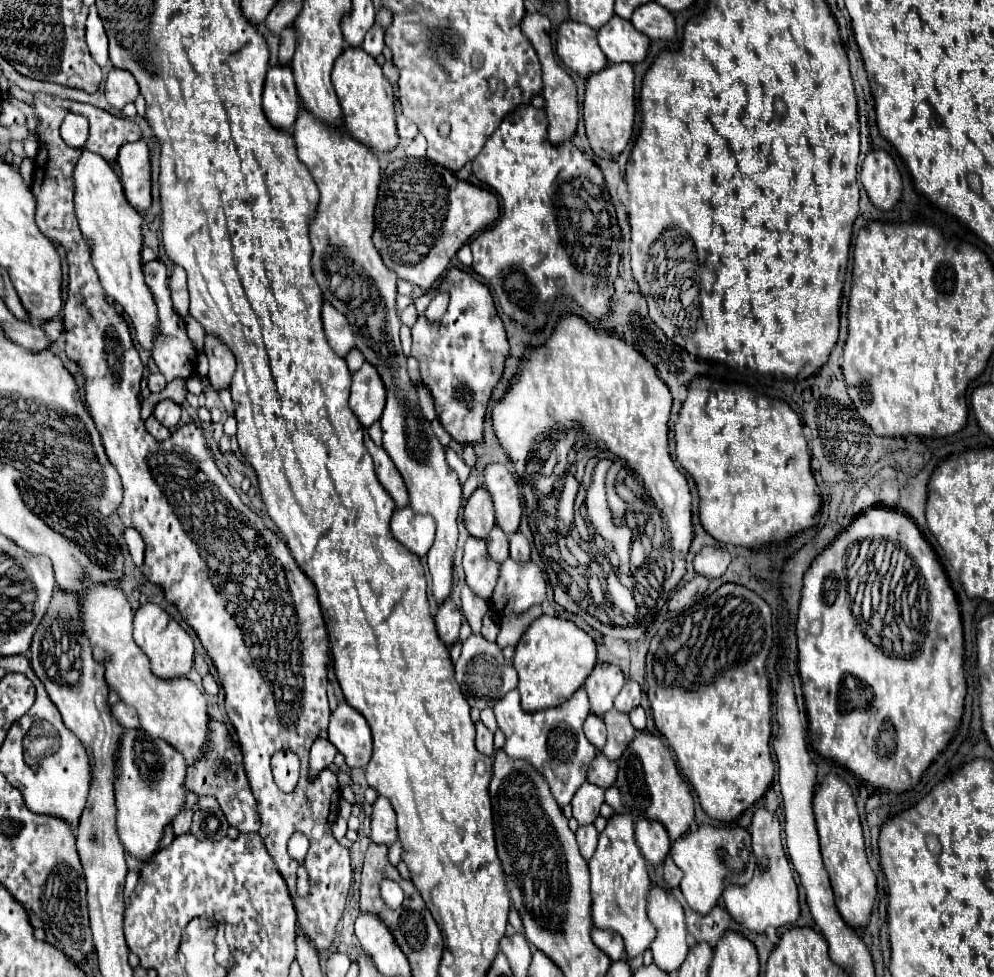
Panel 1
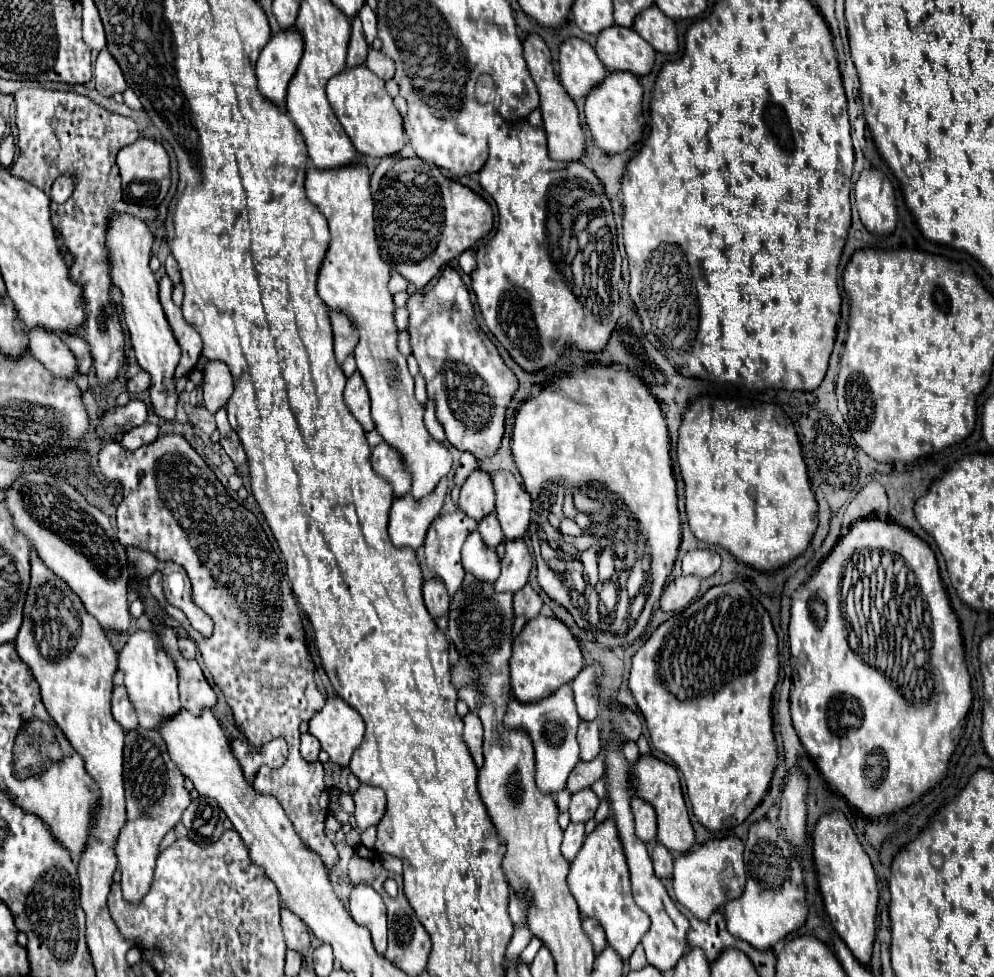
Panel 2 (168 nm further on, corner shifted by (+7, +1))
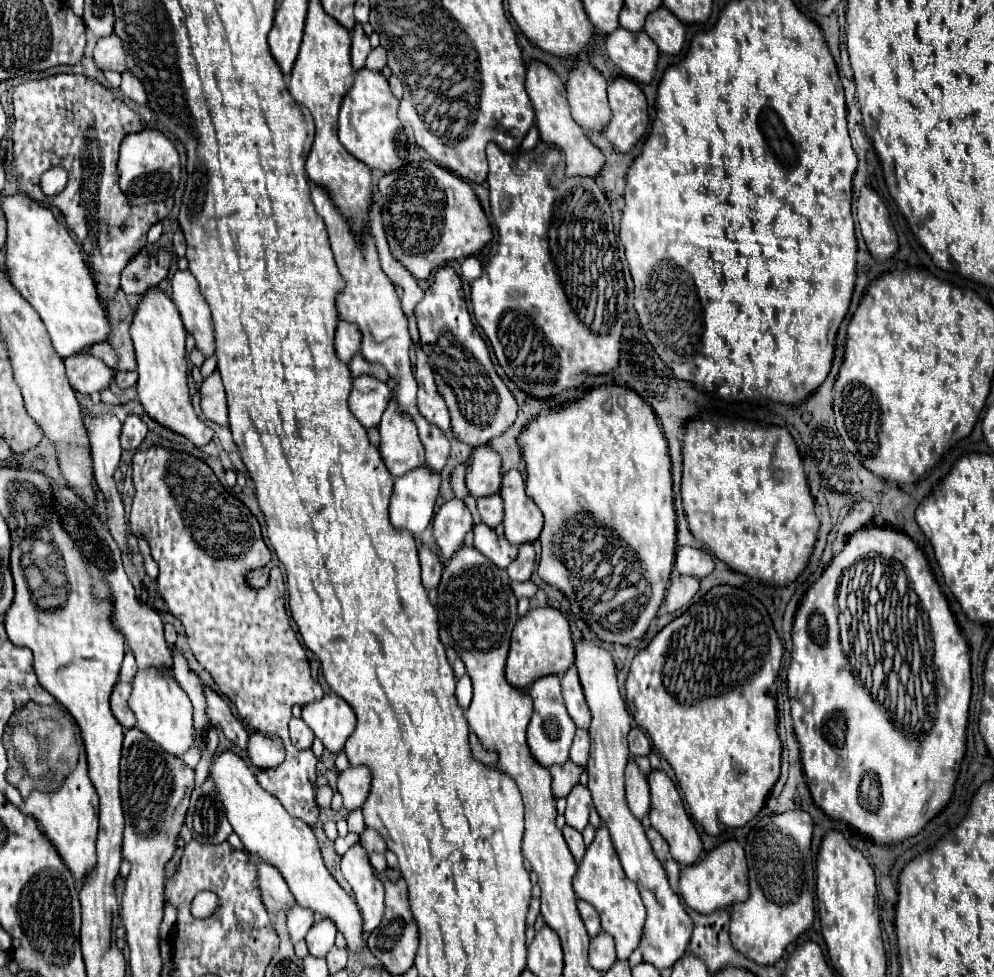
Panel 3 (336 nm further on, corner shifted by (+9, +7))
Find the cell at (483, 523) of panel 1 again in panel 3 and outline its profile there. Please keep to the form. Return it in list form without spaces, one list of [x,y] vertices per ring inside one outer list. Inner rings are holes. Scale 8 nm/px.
[[[480,446],[472,450],[472,456],[466,466],[466,488],[468,494],[478,498],[486,498],[498,494],[502,470],[500,470],[500,456],[490,446]]]

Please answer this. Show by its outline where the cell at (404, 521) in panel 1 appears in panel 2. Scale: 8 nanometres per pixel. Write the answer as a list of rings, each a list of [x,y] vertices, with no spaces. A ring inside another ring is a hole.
[[[444,478],[430,496],[416,500],[408,492],[394,500],[390,510],[388,534],[396,546],[408,546],[418,550],[424,544],[428,526],[442,510],[446,488],[448,488],[448,482]]]

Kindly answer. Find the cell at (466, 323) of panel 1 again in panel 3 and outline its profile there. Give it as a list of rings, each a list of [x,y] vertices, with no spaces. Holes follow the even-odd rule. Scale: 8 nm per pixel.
[[[442,266],[436,270],[434,282],[414,308],[414,314],[420,330],[422,350],[428,356],[438,392],[444,398],[452,418],[454,436],[470,448],[490,444],[490,440],[504,434],[512,426],[518,406],[514,394],[496,374],[488,346],[470,318],[462,280],[454,268]]]

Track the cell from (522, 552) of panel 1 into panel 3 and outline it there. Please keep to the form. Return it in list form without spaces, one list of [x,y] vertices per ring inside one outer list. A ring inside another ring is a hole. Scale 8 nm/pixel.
[[[520,544],[518,556],[516,556],[514,562],[506,568],[510,580],[512,580],[512,582],[524,582],[524,580],[530,580],[532,570],[534,570],[534,560],[536,560],[534,546],[532,546],[532,544]]]

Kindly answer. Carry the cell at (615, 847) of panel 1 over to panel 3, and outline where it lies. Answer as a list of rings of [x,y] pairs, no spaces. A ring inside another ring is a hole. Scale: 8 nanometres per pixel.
[[[600,826],[596,830],[596,836],[592,840],[592,844],[586,848],[586,854],[582,858],[582,862],[578,864],[578,872],[574,876],[574,892],[580,900],[592,904],[596,908],[596,912],[600,914],[602,920],[602,930],[608,932],[614,942],[616,942],[616,954],[618,960],[628,960],[628,956],[636,950],[640,934],[642,934],[642,926],[646,920],[646,906],[638,894],[638,888],[634,882],[630,882],[620,866],[618,854],[612,846],[610,834],[606,826]]]

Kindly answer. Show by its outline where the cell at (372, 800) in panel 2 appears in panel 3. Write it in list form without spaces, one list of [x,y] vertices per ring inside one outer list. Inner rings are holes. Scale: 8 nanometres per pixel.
[[[364,766],[360,768],[348,768],[344,772],[340,772],[338,778],[338,792],[344,798],[344,808],[348,812],[358,810],[364,806],[366,798],[368,798],[368,790],[372,784],[372,772]]]

